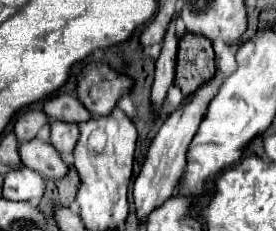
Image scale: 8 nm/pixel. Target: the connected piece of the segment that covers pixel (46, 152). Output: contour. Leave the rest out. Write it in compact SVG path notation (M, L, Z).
M37 138L19 144L19 156L23 166L39 172L43 178L63 178L67 174L67 164L61 160L59 152Z

